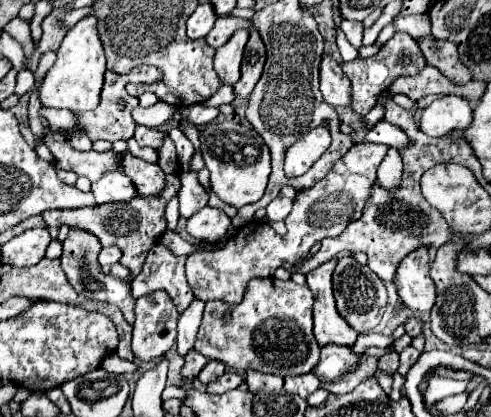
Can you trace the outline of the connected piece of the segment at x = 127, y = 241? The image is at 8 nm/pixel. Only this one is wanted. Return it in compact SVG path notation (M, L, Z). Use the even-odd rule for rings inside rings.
M168 175L166 177L166 187L160 195L152 199L136 197L130 199L128 203L108 203L108 205L96 205L96 207L82 207L82 209L62 209L62 211L44 211L42 217L46 219L48 227L62 227L68 225L70 229L84 229L100 239L104 247L116 245L122 251L120 263L130 269L130 273L136 277L142 271L144 259L150 251L150 247L162 237L166 231L166 219L164 219L164 209L168 201L178 193L180 181L178 175Z

